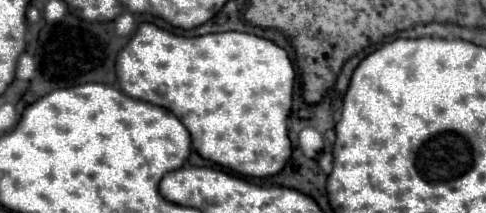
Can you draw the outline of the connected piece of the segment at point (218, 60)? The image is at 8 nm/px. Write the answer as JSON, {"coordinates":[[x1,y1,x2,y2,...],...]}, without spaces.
{"coordinates":[[142,23,134,37,116,57,116,77,128,97,152,101,176,113,190,131,192,145,202,159,218,163,244,177,270,177,284,169,292,147,286,119,292,107,294,67,284,49,250,33,210,33,202,37,180,37,152,23]]}

